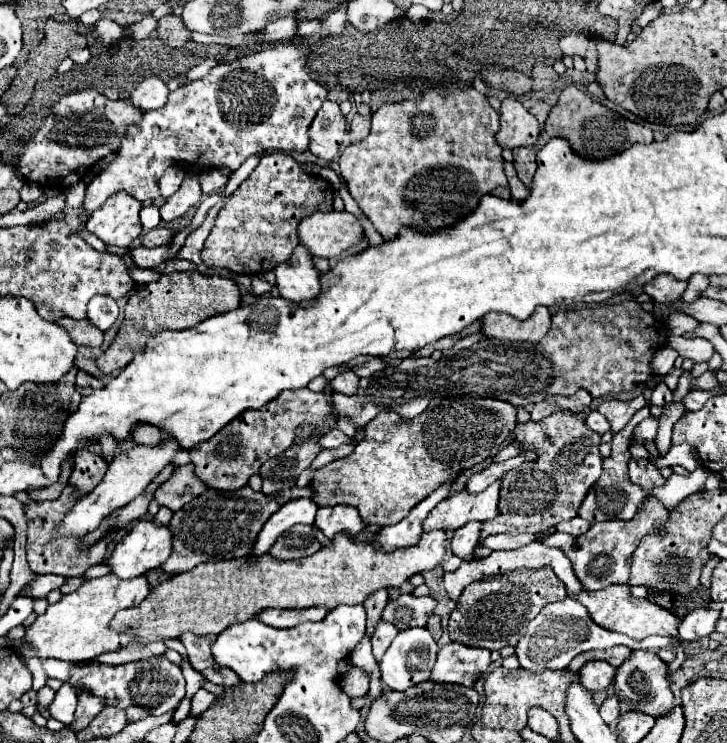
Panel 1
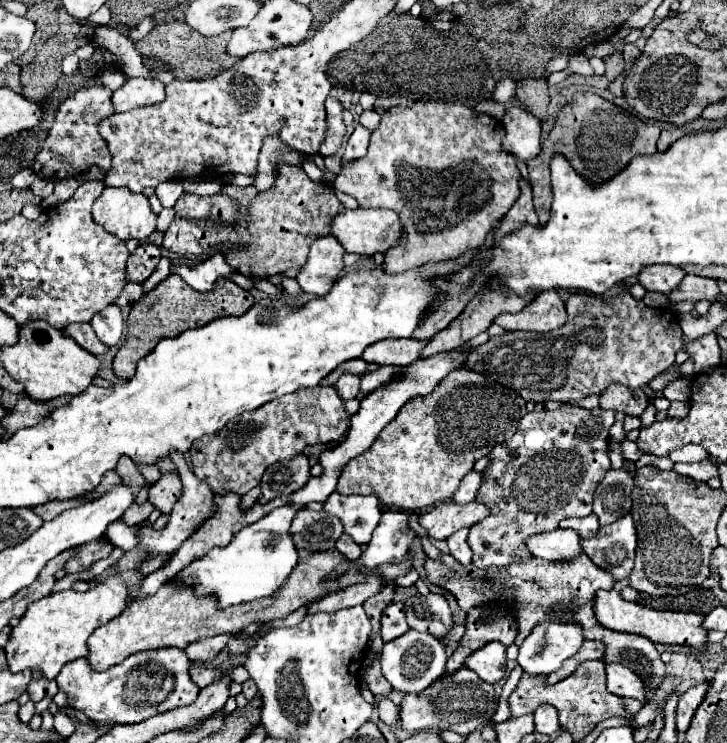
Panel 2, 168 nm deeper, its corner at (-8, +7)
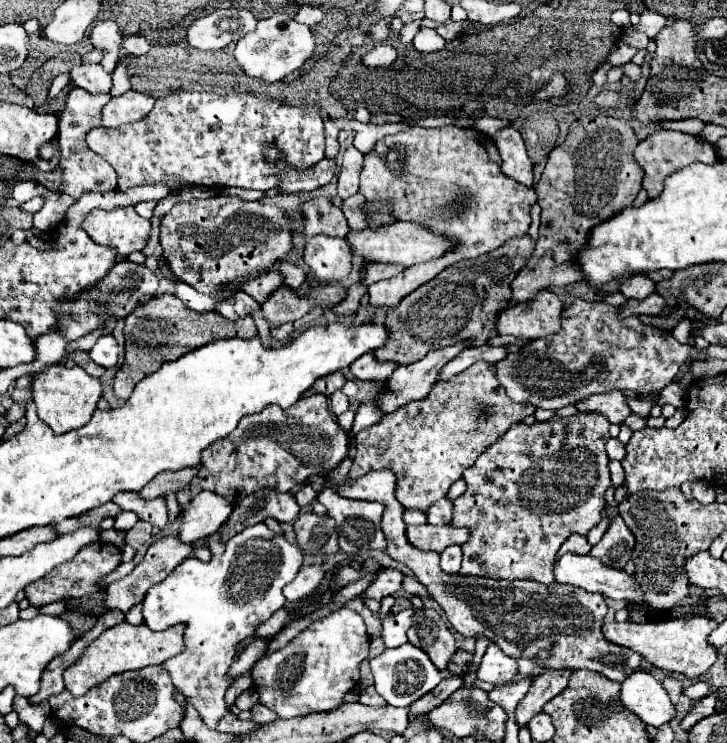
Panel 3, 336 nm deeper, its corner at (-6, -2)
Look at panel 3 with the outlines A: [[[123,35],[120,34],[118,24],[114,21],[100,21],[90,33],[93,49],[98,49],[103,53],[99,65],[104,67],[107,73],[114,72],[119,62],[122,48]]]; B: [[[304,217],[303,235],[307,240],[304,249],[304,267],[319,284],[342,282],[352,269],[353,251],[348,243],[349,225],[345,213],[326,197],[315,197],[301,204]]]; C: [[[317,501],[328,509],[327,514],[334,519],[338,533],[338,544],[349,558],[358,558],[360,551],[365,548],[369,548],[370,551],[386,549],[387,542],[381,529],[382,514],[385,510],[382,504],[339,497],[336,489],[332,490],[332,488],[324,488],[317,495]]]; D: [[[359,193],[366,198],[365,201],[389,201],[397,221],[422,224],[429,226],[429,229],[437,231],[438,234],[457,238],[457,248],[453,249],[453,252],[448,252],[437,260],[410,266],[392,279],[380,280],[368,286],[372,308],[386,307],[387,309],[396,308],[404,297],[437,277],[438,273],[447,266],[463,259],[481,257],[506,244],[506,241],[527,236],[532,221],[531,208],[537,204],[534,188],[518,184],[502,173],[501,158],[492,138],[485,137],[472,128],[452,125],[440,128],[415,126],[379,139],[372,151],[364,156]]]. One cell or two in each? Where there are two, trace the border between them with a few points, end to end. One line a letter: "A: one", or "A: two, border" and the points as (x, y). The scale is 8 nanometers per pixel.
A: one
B: two, border (346, 238), (319, 233), (314, 234), (307, 240)
C: one
D: one

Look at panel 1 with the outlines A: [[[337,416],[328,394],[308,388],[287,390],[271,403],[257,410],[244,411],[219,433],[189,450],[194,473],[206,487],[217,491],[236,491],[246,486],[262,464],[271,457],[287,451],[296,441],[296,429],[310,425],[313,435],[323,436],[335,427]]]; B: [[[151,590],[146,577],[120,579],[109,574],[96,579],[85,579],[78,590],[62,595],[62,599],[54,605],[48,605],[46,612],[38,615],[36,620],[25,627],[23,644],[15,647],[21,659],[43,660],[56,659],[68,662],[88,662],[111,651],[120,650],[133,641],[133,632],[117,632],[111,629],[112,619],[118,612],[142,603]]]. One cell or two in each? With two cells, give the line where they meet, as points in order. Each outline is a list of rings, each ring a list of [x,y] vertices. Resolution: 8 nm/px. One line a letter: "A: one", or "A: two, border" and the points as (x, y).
A: one
B: one

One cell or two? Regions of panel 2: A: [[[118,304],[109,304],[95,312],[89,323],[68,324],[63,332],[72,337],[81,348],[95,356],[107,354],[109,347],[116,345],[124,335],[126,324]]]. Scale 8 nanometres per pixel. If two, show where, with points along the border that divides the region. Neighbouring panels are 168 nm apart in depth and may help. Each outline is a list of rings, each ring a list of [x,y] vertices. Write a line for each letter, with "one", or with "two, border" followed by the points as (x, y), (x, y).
A: two, border (89, 323), (95, 334), (109, 346)

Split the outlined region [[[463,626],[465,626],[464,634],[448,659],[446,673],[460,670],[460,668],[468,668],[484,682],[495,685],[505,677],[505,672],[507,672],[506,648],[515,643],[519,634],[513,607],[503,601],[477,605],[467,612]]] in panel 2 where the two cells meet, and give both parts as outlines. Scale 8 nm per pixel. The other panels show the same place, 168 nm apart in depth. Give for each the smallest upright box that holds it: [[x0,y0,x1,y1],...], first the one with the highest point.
[[446,601,519,673],[463,641,507,685]]

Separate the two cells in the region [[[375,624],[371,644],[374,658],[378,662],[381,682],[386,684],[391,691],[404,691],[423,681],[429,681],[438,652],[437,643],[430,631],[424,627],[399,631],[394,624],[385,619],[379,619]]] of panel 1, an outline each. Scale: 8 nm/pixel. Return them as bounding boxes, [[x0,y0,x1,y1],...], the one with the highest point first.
[[371,619,399,662],[378,627,437,691]]

